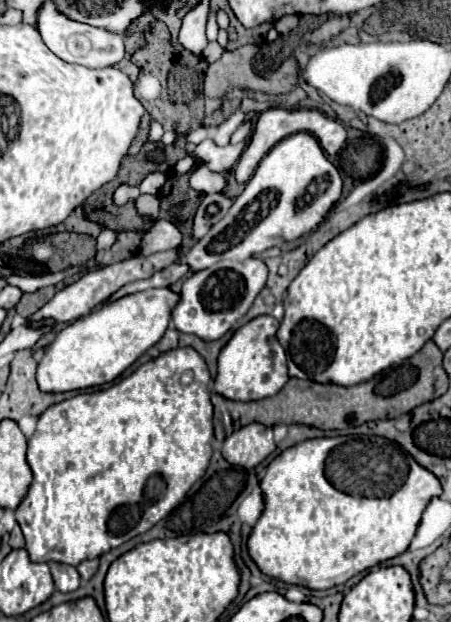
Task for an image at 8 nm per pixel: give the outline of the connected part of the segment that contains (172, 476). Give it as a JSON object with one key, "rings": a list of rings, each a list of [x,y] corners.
{"rings":[[[176,348],[160,354],[158,358],[142,364],[138,370],[134,370],[130,376],[124,380],[112,384],[106,390],[96,390],[96,392],[86,392],[86,394],[76,394],[68,400],[62,400],[54,406],[50,406],[38,420],[38,428],[28,440],[28,464],[32,468],[32,484],[28,488],[28,494],[16,508],[16,520],[24,532],[26,538],[26,550],[30,554],[32,562],[64,562],[70,566],[78,566],[82,560],[92,560],[98,558],[112,548],[128,542],[130,538],[150,530],[158,520],[162,520],[166,514],[170,514],[182,500],[188,496],[188,490],[192,484],[204,476],[210,456],[212,456],[212,402],[210,402],[210,384],[212,376],[210,370],[204,362],[204,358],[194,350],[194,348]]]}

